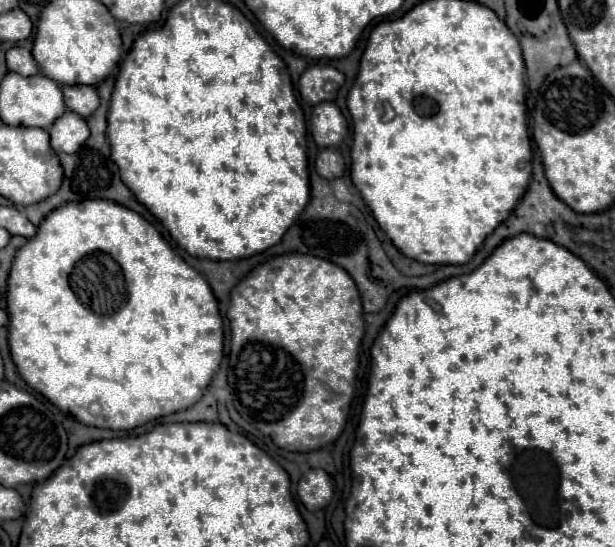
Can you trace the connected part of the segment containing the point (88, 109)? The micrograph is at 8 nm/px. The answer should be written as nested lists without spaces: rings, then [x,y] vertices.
[[[63,85],[63,97],[67,109],[81,113],[81,117],[89,117],[99,105],[99,95],[93,85]]]

